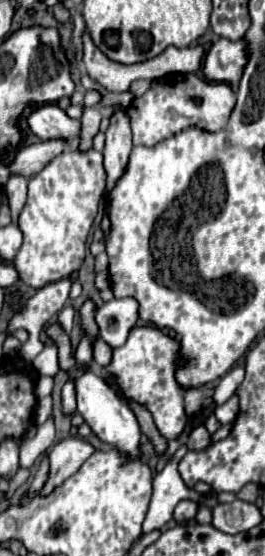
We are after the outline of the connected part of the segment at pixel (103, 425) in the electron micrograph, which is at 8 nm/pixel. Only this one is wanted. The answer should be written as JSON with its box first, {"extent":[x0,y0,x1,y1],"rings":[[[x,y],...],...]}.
{"extent":[75,367,141,457],"rings":[[[87,367],[75,373],[75,395],[77,395],[77,413],[81,413],[85,423],[93,429],[93,433],[103,443],[115,445],[119,451],[125,451],[131,457],[139,457],[139,439],[141,439],[139,423],[133,411],[115,395],[115,391],[107,385],[107,381],[97,371]]]}

